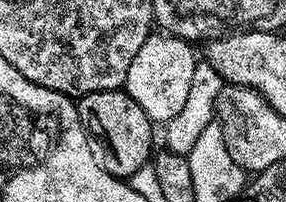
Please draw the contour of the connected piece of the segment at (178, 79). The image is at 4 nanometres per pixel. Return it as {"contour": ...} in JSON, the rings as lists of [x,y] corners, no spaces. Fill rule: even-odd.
{"contour":[[[165,32],[151,33],[144,44],[140,44],[140,52],[136,52],[132,65],[128,67],[124,89],[140,108],[144,108],[151,122],[168,123],[183,107],[184,100],[195,93],[194,73],[198,70],[198,58],[194,50],[195,47],[183,38],[174,38]]]}

